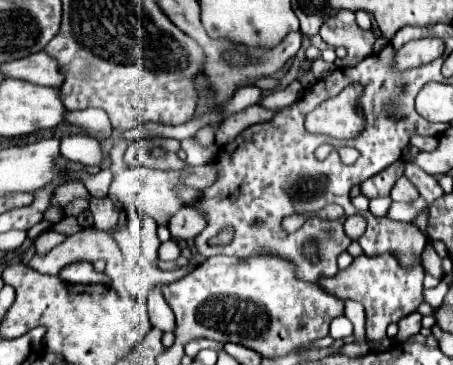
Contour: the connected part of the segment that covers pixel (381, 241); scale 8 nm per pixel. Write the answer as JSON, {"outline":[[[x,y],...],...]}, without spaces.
{"outline":[[[370,211],[365,212],[365,219],[366,230],[358,238],[358,244],[366,256],[392,252],[402,264],[420,262],[420,254],[426,246],[426,236],[414,224],[394,222],[386,216],[377,218]]]}

